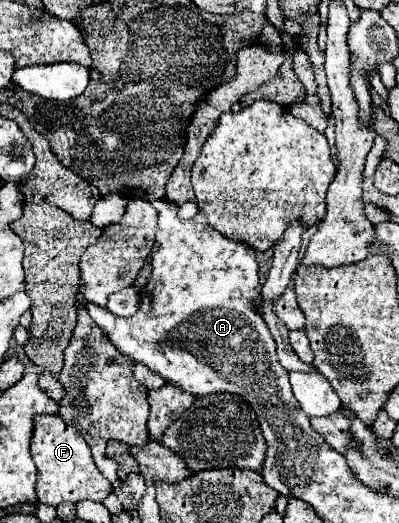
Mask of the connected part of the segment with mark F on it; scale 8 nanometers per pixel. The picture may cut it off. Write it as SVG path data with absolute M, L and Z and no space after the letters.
M59 414L57 416L37 416L35 430L31 440L31 454L33 462L39 470L37 482L37 498L41 504L57 506L61 502L81 502L81 500L95 500L103 502L111 492L111 482L95 468L91 458L91 450L77 428L65 424Z

